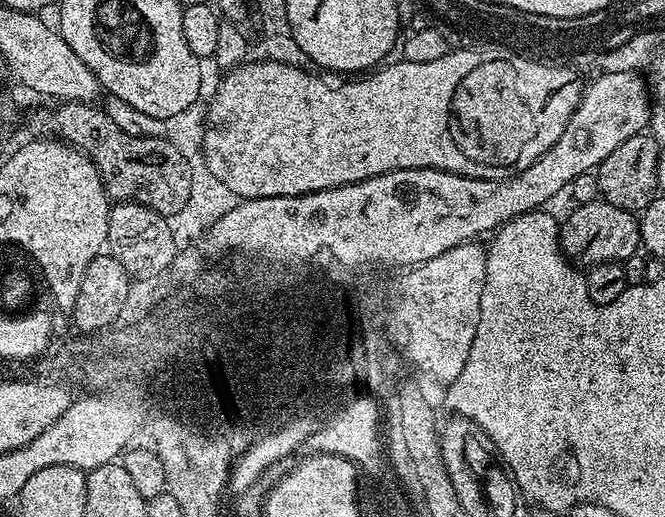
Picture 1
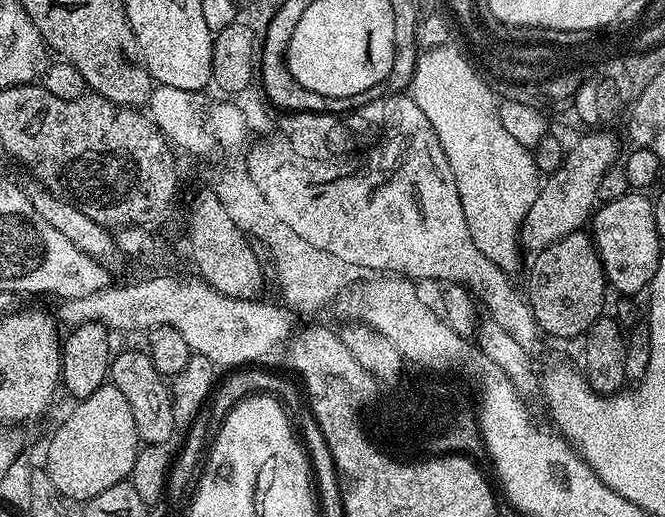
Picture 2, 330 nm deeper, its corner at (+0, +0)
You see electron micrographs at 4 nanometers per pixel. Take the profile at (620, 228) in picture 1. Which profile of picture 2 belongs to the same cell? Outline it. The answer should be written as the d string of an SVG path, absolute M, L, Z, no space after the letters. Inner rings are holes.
M584 230L566 234L566 238L554 242L554 246L546 246L546 250L535 253L531 260L532 265L528 268L526 299L541 333L548 335L549 332L550 335L561 336L564 340L570 339L571 336L583 337L591 324L603 317L606 312L604 310L604 288L606 289L604 267L600 255L596 253L596 244L592 241L591 235Z

